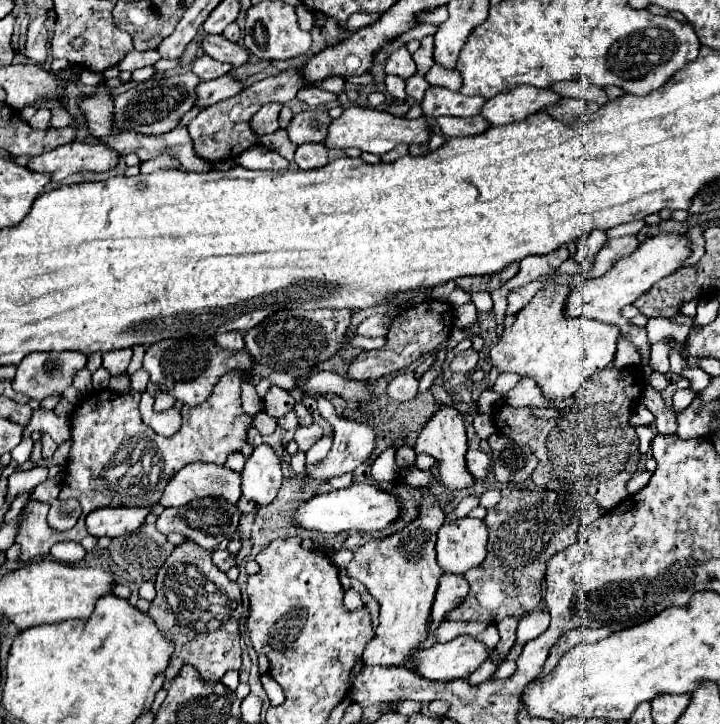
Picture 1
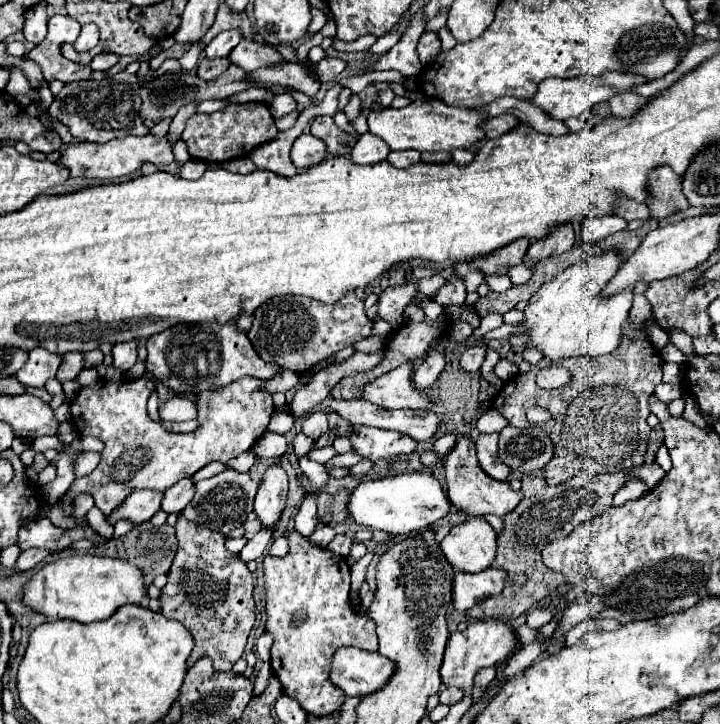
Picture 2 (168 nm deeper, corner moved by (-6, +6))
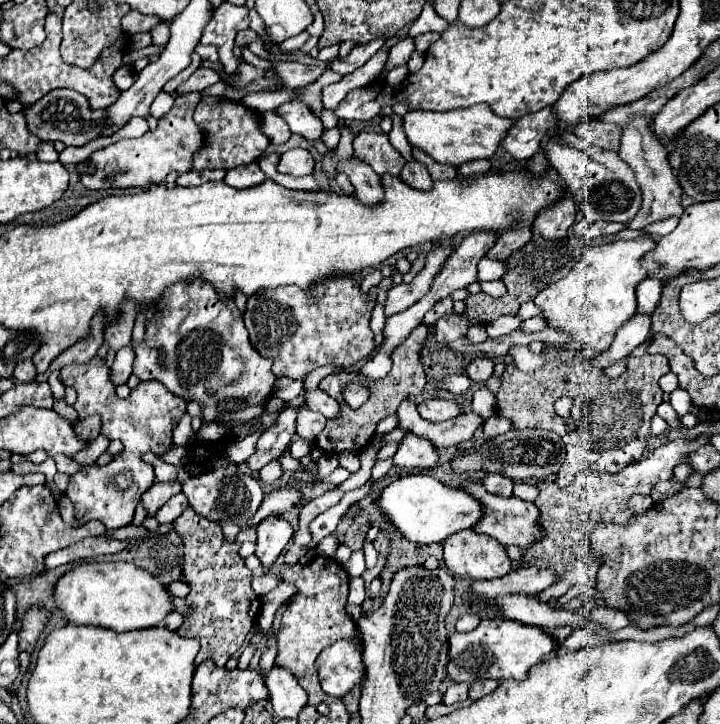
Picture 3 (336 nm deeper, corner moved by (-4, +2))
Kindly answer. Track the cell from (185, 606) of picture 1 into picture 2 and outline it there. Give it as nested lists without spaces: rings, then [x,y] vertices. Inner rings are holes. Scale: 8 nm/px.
[[[178,516],[174,528],[178,536],[178,552],[168,572],[164,596],[160,598],[162,614],[182,622],[194,636],[196,646],[188,658],[188,666],[208,656],[216,670],[228,672],[232,670],[232,664],[242,658],[246,638],[256,622],[252,572],[238,554],[226,550],[224,534],[198,526],[184,516]]]

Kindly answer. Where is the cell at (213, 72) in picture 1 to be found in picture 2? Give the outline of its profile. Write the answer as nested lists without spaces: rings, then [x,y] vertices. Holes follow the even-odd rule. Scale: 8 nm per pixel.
[[[202,58],[200,60],[200,64],[198,64],[198,70],[196,70],[196,74],[198,74],[198,78],[202,78],[202,80],[212,80],[212,78],[218,78],[226,68],[230,66],[230,62],[228,62],[228,58],[220,58],[220,60],[210,60],[210,58]]]

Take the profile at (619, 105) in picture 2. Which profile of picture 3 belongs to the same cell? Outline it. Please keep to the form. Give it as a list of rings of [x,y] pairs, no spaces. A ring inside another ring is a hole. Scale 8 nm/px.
[[[640,114],[630,118],[630,122],[626,122],[626,126],[622,128],[622,144],[620,144],[620,158],[634,170],[636,182],[642,190],[642,206],[636,214],[636,218],[632,218],[628,222],[628,228],[644,228],[650,222],[658,222],[658,220],[666,220],[666,218],[680,218],[684,212],[682,207],[682,186],[678,182],[678,178],[674,178],[674,170],[668,162],[668,150],[666,146],[656,138],[656,134],[652,132],[650,124],[652,124],[654,114]]]

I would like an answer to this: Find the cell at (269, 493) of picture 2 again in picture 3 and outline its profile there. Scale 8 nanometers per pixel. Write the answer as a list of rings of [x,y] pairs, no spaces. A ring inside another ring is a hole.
[[[268,518],[256,526],[256,532],[256,556],[262,560],[262,568],[268,570],[268,566],[292,538],[292,526],[284,518]]]

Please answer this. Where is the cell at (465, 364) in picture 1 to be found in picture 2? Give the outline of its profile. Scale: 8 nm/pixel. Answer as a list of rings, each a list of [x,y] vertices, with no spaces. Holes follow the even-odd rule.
[[[476,344],[476,346],[470,346],[462,352],[460,356],[460,366],[466,370],[466,372],[478,372],[482,362],[486,358],[486,344]]]

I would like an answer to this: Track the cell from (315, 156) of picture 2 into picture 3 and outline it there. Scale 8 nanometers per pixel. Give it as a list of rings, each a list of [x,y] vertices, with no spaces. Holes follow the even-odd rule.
[[[292,148],[282,154],[280,164],[278,164],[278,172],[292,174],[292,176],[304,176],[304,174],[312,174],[314,164],[316,162],[314,162],[314,156],[310,150]]]

